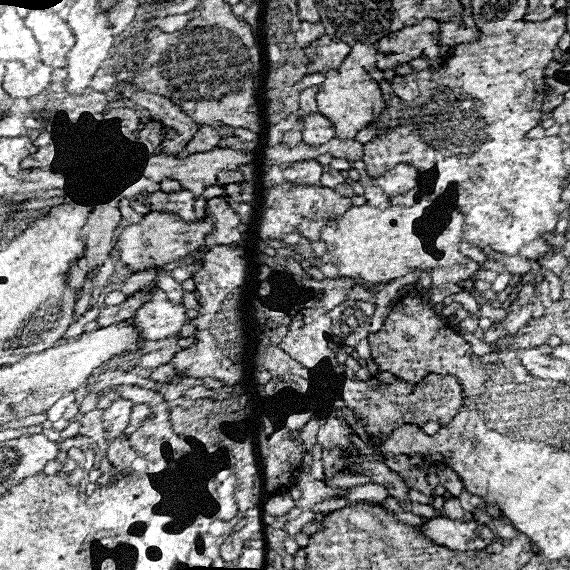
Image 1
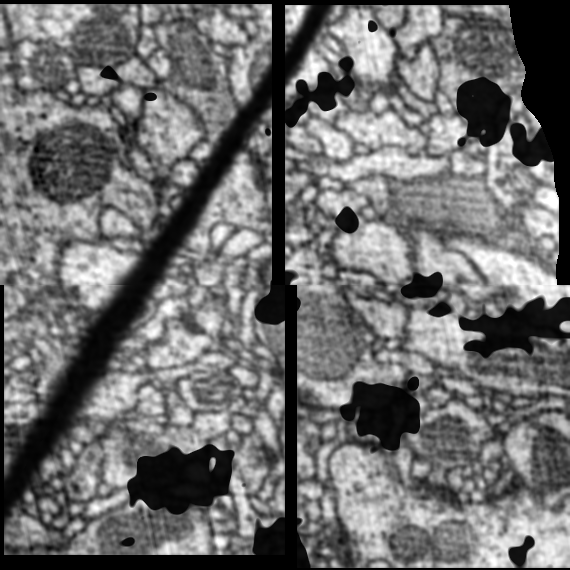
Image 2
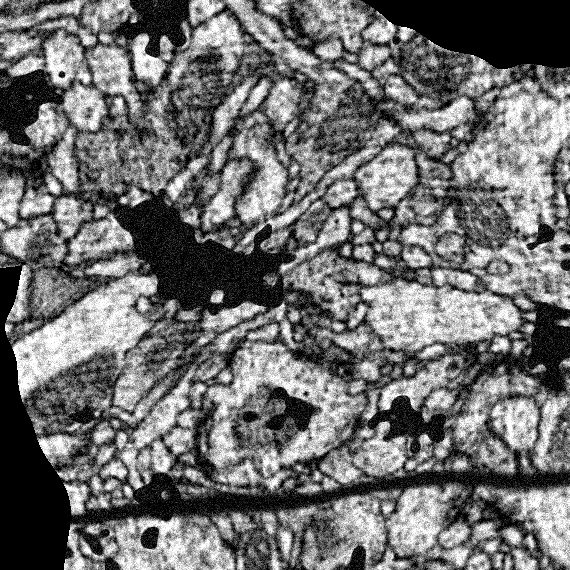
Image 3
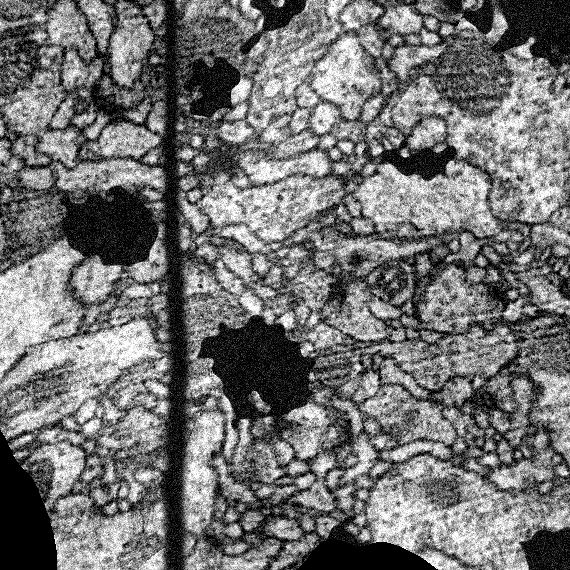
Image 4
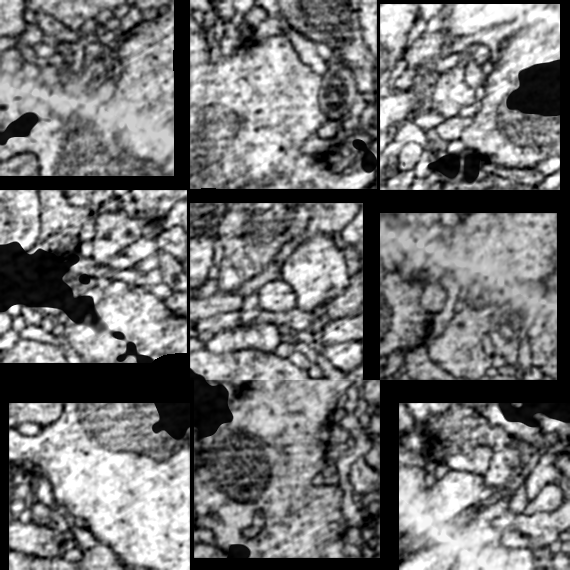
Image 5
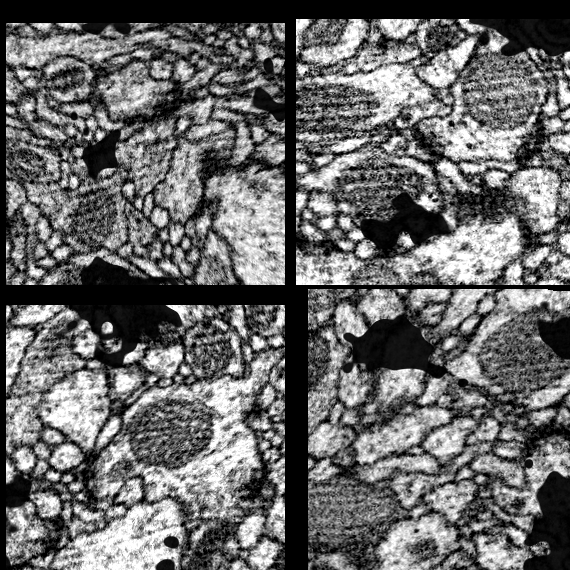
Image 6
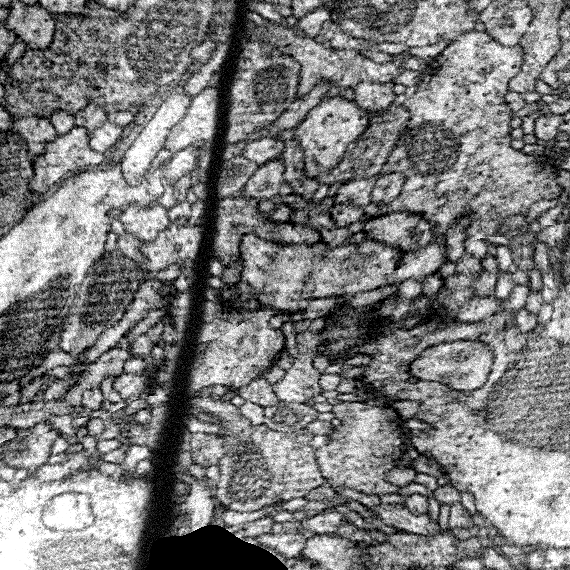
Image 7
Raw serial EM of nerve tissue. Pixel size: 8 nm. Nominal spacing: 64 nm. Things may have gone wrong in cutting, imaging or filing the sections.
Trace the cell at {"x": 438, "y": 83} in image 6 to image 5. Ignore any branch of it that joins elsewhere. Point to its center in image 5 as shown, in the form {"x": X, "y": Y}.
{"x": 451, "y": 93}

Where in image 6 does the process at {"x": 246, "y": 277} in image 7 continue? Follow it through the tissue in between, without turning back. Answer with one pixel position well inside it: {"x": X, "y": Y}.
{"x": 150, "y": 541}

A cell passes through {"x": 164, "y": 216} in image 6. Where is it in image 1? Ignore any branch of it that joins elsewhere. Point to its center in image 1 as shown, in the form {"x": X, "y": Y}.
{"x": 450, "y": 480}

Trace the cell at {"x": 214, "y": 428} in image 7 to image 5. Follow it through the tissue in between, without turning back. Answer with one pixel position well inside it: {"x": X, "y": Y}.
{"x": 59, "y": 242}

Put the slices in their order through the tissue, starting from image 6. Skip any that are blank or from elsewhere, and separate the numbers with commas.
6, 2, 4, 1, 5, 3, 7

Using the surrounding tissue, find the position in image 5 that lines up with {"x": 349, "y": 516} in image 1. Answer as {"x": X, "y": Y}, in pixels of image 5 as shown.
{"x": 118, "y": 287}

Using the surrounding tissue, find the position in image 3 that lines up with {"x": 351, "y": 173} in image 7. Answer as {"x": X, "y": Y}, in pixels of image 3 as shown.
{"x": 412, "y": 220}

